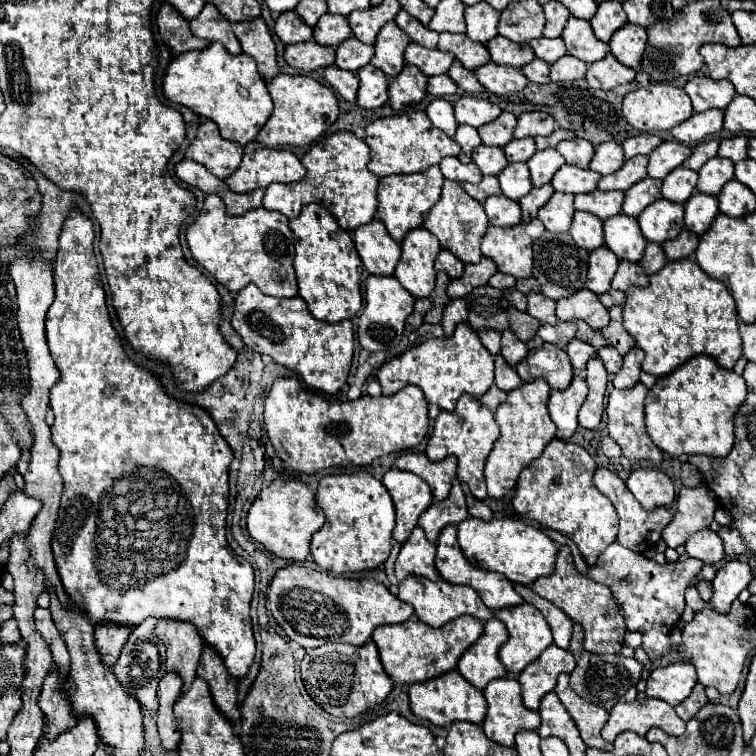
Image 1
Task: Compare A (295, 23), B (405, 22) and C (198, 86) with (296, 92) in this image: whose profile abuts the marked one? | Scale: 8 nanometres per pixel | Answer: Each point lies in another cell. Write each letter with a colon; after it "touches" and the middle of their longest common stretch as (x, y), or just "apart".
A: apart
B: apart
C: touches (270, 114)

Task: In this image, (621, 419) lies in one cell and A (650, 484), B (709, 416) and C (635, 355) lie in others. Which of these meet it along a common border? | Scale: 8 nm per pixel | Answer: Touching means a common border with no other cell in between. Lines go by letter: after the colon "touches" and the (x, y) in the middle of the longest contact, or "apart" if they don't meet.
A: touches (647, 465)
B: touches (646, 426)
C: touches (627, 387)

